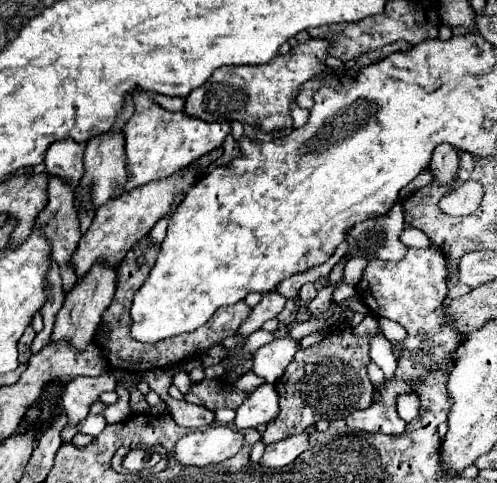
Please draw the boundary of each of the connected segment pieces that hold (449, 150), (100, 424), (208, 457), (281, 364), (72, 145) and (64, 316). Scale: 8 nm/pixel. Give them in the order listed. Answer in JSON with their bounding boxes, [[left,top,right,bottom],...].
[[430,144,458,184],[76,414,106,436],[174,426,244,466],[252,338,298,382],[44,140,84,188],[50,264,116,352]]

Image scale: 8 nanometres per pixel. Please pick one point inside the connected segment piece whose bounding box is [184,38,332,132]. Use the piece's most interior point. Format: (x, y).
(263, 95)

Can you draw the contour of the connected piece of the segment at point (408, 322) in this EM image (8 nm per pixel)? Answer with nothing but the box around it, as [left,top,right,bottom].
[346,246,462,434]

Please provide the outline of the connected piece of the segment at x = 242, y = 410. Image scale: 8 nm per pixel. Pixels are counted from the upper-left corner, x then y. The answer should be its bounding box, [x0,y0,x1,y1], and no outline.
[234,384,279,428]

